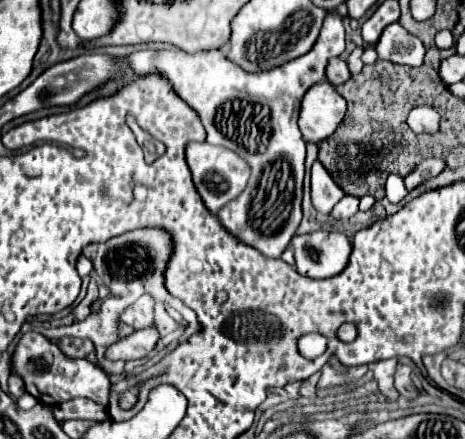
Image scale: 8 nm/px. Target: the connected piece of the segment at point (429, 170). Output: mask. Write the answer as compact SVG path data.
M428 157L428 159L424 159L410 175L406 175L404 177L404 183L406 183L406 189L410 191L410 189L414 189L416 185L420 185L420 183L424 183L426 179L430 179L430 177L434 177L434 175L438 175L442 169L444 169L444 159L438 159L438 157Z

